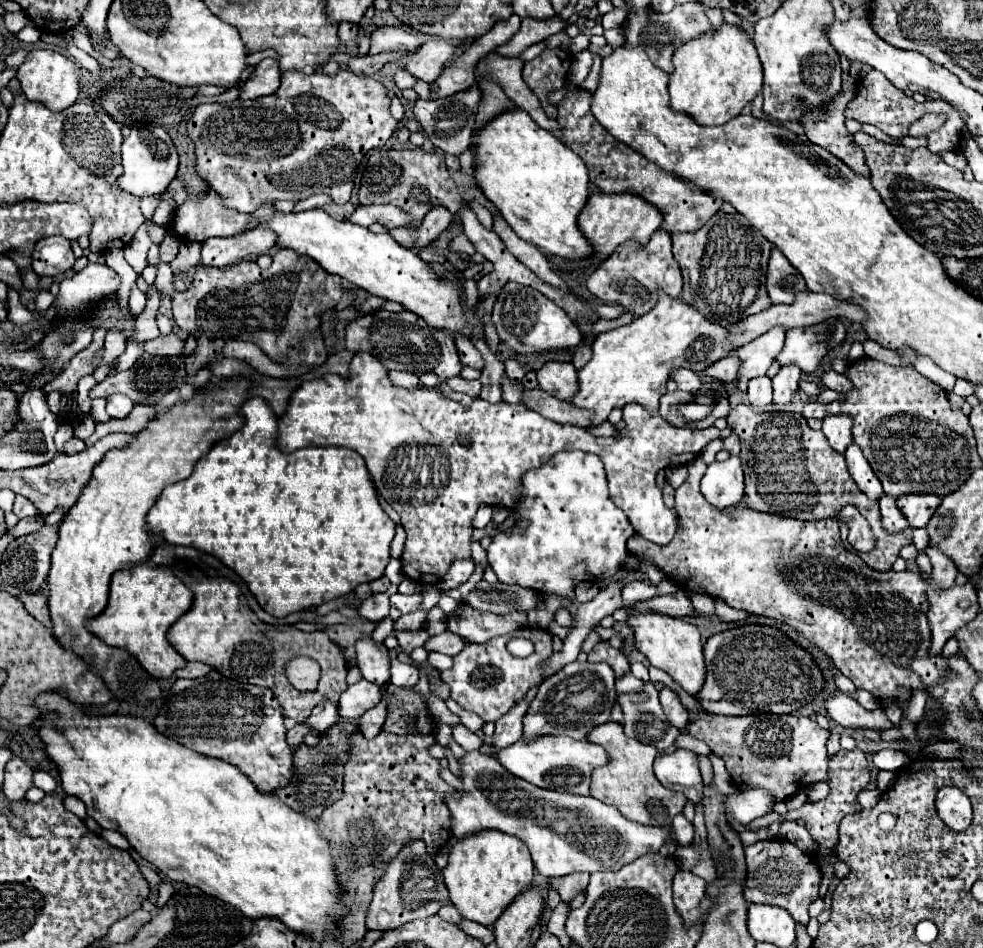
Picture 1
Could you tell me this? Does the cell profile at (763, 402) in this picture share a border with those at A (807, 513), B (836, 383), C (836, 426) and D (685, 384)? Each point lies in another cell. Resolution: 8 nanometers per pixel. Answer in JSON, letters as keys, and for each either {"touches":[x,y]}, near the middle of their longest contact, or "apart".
{"A":{"touches":[753,408]},"B":"apart","C":"apart","D":"apart"}

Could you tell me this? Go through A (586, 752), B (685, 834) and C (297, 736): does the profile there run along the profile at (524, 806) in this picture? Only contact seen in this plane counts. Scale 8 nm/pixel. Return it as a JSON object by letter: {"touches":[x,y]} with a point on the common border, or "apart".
{"A":{"touches":[534,783]},"B":{"touches":[671,833]},"C":"apart"}

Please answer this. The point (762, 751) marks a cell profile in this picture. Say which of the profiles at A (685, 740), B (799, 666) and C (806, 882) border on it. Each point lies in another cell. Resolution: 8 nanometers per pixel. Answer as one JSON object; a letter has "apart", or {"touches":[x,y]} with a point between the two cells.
{"A":{"touches":[699,739]},"B":{"touches":[747,714]},"C":"apart"}

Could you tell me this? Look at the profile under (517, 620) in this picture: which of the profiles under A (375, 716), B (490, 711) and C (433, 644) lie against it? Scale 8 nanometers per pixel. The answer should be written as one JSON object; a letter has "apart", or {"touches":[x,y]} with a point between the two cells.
{"A":"apart","B":{"touches":[497,636]},"C":{"touches":[457,634]}}

